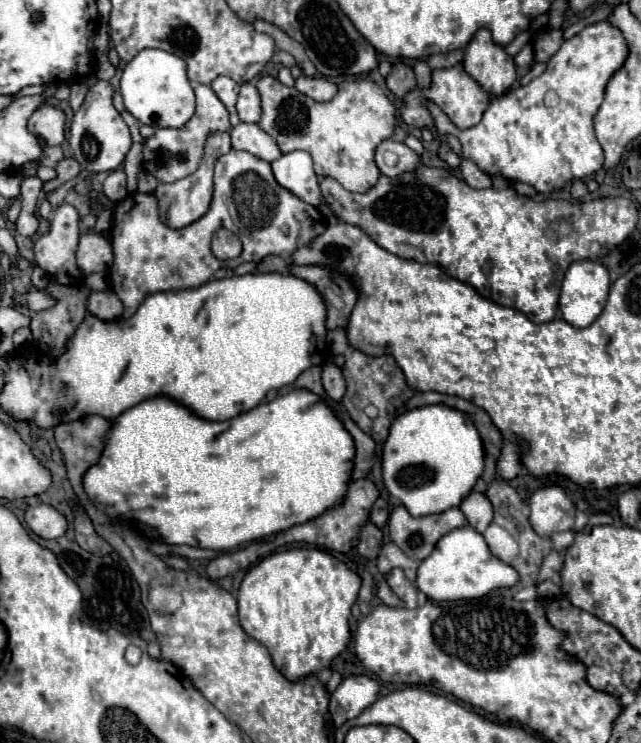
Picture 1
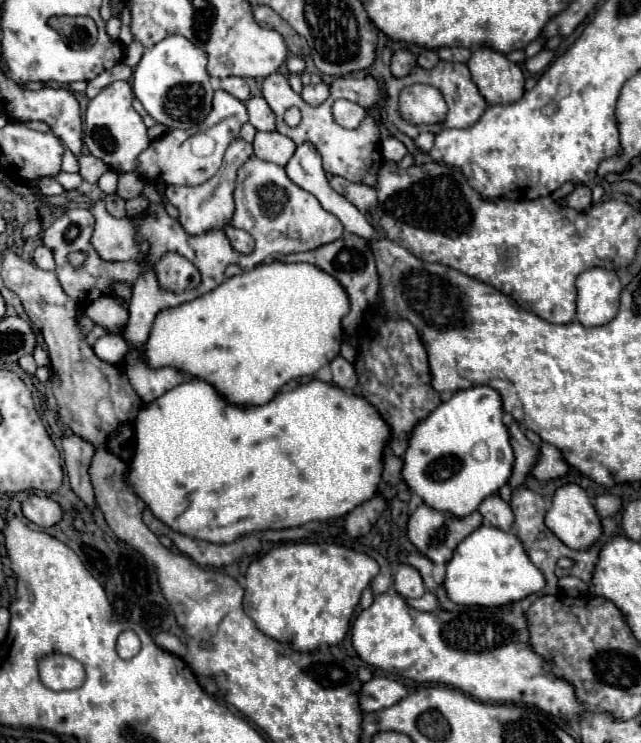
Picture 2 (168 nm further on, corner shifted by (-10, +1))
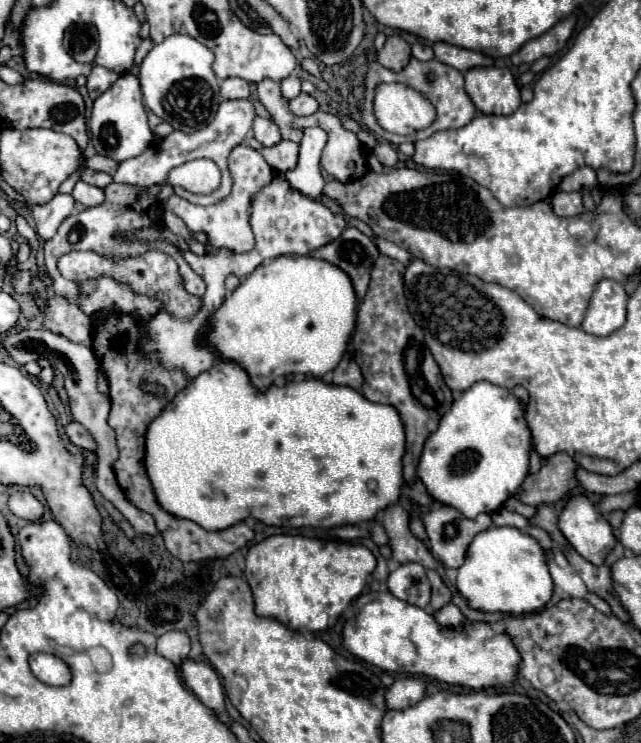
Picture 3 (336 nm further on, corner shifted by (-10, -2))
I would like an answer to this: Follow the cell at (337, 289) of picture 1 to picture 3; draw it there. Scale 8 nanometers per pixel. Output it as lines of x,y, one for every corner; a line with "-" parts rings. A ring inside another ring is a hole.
345,228
341,238
325,244
323,248
317,248
311,252
311,256
341,268
351,278
357,300
363,300
371,278
371,268
379,256
377,246
369,236
357,228

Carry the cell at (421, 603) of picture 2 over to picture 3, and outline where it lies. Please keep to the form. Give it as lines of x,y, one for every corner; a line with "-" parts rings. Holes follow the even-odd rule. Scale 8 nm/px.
445,604
441,610
437,610
437,612
433,612
433,616
435,616
435,620
439,622
439,624
443,624
443,626
459,626
459,624
463,624
463,614
459,612
459,608
457,606
453,606
453,604

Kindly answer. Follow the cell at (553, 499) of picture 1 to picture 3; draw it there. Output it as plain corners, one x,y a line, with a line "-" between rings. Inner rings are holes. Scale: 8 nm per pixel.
585,494
571,496
559,514
559,530
591,564
601,566
615,544
613,530

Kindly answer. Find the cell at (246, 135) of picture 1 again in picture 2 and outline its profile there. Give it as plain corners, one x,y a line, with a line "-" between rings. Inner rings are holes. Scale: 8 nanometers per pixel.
259,131
255,135
255,141
253,141
253,149
255,149
255,155
261,159
261,161
267,161
267,163
275,163
275,165
287,165
287,161
293,157
295,153
295,143
289,139
289,137
283,137
281,133
277,131
271,131
271,133
265,133
265,131

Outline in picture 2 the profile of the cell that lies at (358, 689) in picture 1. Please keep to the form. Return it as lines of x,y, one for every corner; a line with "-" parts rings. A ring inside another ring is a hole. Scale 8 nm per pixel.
375,677
361,689
361,709
363,711
379,711
399,703
407,695
407,689
401,681
389,677

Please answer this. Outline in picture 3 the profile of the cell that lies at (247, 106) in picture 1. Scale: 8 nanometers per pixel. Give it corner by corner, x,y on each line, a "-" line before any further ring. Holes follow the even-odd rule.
257,116
253,120
253,136
263,144
263,146
273,146
281,140
281,134
279,134
279,128
273,120
269,118
261,118

